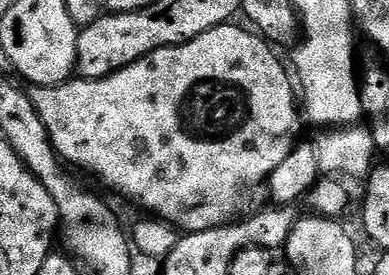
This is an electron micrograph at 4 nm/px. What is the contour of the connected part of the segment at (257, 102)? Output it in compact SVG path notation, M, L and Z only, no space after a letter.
M236 25L215 26L202 32L202 36L194 36L194 40L183 42L181 46L158 48L142 56L134 64L127 65L126 68L105 78L77 77L75 80L63 82L60 86L41 86L33 89L30 94L32 103L36 105L38 116L57 154L69 167L81 166L82 169L89 170L94 177L101 178L108 186L113 186L126 201L133 202L134 205L144 209L144 212L159 218L162 222L170 223L181 232L190 234L202 232L215 226L227 226L229 222L239 219L245 213L244 197L255 186L263 187L274 172L274 168L278 168L278 164L282 164L282 160L290 156L292 147L297 141L296 129L299 128L300 122L302 126L302 118L298 113L298 94L294 89L293 79L286 66L284 71L283 64L276 59L277 51L259 34L251 29L243 30Z

